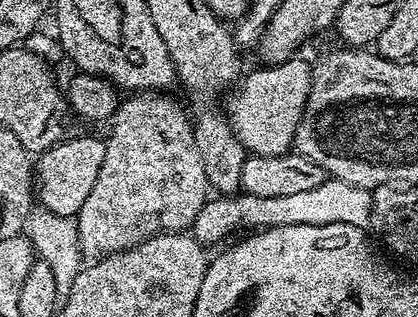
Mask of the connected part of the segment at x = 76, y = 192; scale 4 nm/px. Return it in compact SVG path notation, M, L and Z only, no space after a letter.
M70 135L59 141L51 149L45 149L44 152L37 154L33 184L33 188L36 190L37 204L50 213L77 218L80 207L84 207L88 194L92 192L92 186L96 184L96 175L100 175L100 167L104 164L105 150L106 143L101 136L98 138Z

